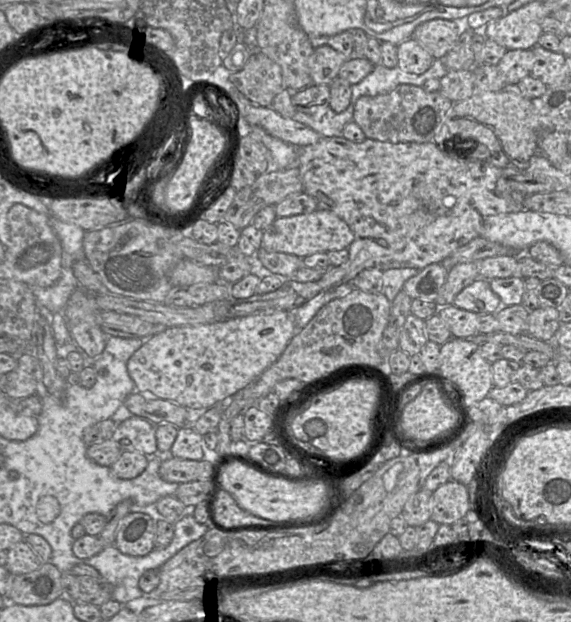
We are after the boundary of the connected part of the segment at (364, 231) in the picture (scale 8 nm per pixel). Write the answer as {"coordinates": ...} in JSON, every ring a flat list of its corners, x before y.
{"coordinates":[[323,137,321,138,317,143,314,144,310,144,307,146,299,146,298,148,296,148,296,151,294,152,294,156,292,158,292,162,283,170,277,170,277,171,273,171,273,172,267,172,265,174,262,174,260,177,258,177,252,184,245,186,245,188,239,189,235,195,235,198,230,206,230,208,228,209,227,213,225,214,225,222,219,222,219,224,221,223,229,223,235,227,237,227,238,229,242,230,248,226,250,226,252,224,252,221,255,217,255,215,264,207,269,206,269,205,276,205,279,202,281,202,282,200,284,200,285,198,287,198,288,196,298,193,298,192,305,192,308,195,314,197,320,205,319,209,329,209,331,210,333,213,335,213,336,215,338,215,340,218,342,218,347,225,349,226,349,228,351,229,351,231,353,232,354,235,354,241,352,242,352,244,350,244,350,246,348,247,348,252,349,252,349,259,342,265,338,266,338,267,331,267,329,268,326,273,317,281,313,281,313,282,305,282,305,283,298,283,298,282,294,282,294,281,289,281,283,285,281,288,270,292,270,293,266,293,263,295,253,295,250,298,246,299,246,300,236,300,237,302,233,302,230,305,230,311,228,311,228,318,238,318,238,317,243,317,243,316,248,316,248,315,255,315,258,313,274,313,277,311,289,311,292,310,294,308,298,308,301,305,303,305,304,303,306,303,307,301,309,301,310,299,312,299,313,297,315,297,316,295,318,295,319,293,332,289,338,285,341,284,350,284,353,279,363,270,366,269,380,269,382,271,388,270,388,269,399,269,399,268,425,268,426,266,429,266,431,264,440,264,442,263,446,258,450,257,455,251,457,251,459,248,461,248,462,246,466,245,467,243,469,243,471,240,473,240,474,238,476,238,477,236,479,236,480,231,481,231,481,227,482,224,484,222,484,220,486,218,488,218,489,216,493,216,493,215,498,215,498,214,506,214,506,213,515,213,515,212,521,212,526,210,524,207,524,203,523,200,525,199,525,196,523,196,520,193,514,192,514,191,499,191,498,187,497,187,497,182,499,180,499,178,502,176,502,174,504,174,505,169,508,166,497,166,497,165,477,165,477,164,473,164,470,161,466,161,463,160,462,158,460,158,459,156,454,154,454,148,451,148,451,146,453,145,453,143,447,143,444,145,445,149,441,150,439,145,437,145,436,143,389,143,389,142,382,142,382,141,378,141,378,140,374,140,374,139,365,139,363,141,351,141,348,140,344,137]]}

